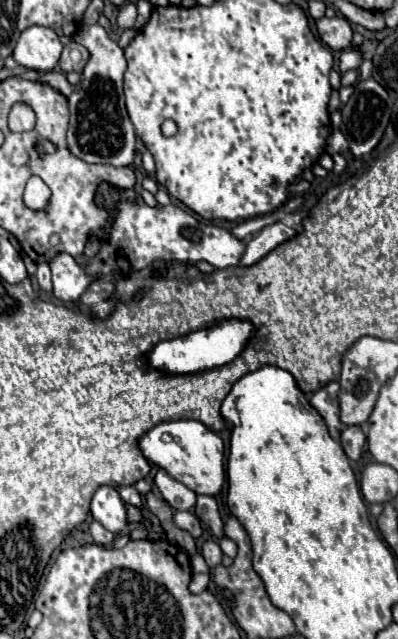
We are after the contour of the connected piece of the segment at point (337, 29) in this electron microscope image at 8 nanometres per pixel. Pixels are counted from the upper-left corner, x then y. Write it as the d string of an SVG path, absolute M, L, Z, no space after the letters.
M322 17L316 21L316 27L320 33L320 39L330 49L344 51L352 45L352 29L350 29L350 23L346 17L332 17L332 19Z

